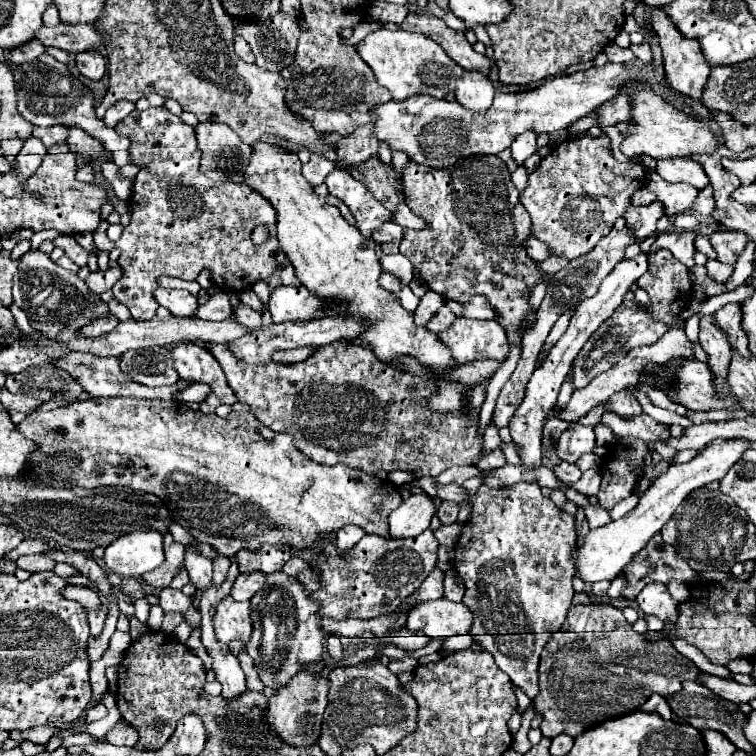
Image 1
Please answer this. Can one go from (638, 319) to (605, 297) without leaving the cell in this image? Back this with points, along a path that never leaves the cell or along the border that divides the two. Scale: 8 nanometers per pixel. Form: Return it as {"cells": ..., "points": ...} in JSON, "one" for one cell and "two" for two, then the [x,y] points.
{"cells":"two","points":[[573,364],[579,351],[582,351],[583,345],[619,308],[619,305],[624,301],[625,295],[630,291]]}

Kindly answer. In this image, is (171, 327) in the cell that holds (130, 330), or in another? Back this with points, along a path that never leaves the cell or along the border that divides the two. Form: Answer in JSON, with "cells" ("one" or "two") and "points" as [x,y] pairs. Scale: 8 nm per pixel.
{"cells":"one","points":[[151,330]]}

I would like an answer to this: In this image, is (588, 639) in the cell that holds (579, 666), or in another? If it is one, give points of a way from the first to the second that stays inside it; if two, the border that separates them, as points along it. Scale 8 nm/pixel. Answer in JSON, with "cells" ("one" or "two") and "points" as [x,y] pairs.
{"cells":"one","points":[[582,652]]}

